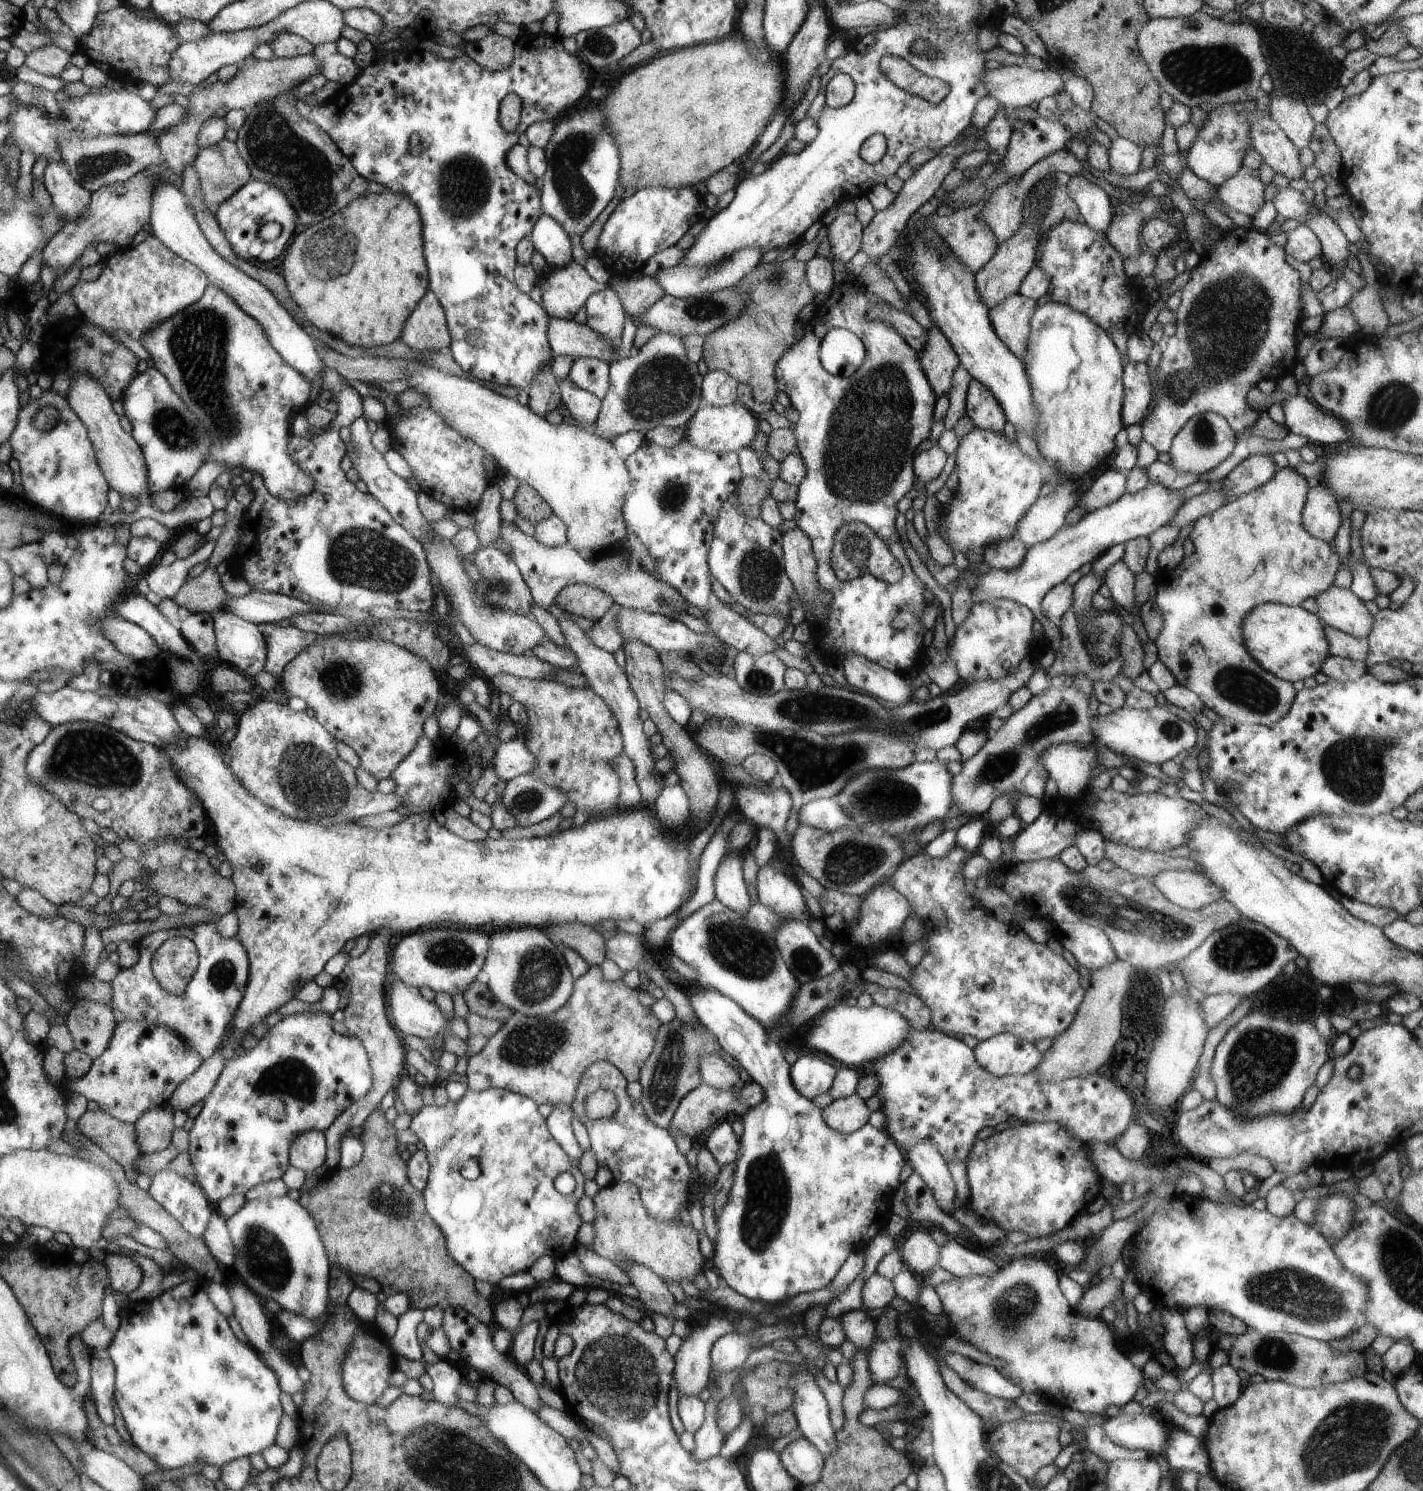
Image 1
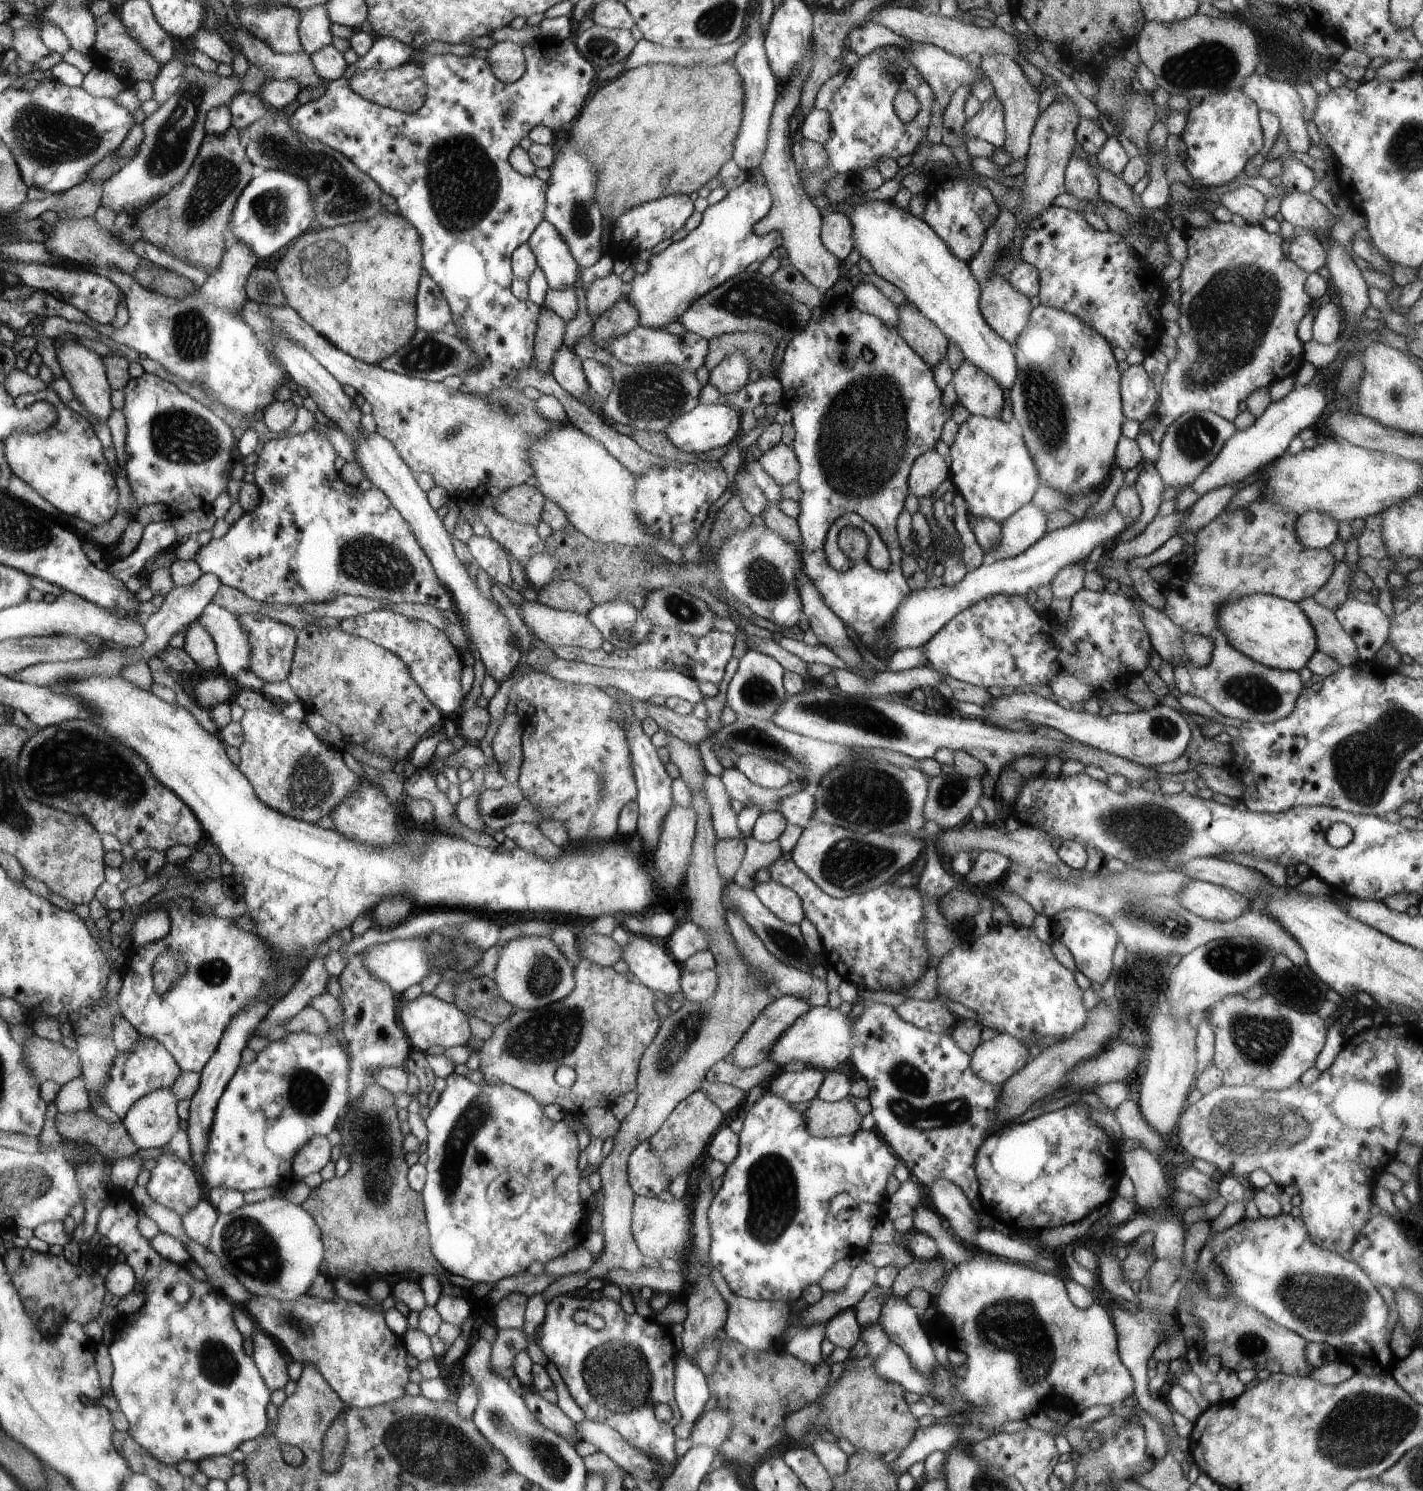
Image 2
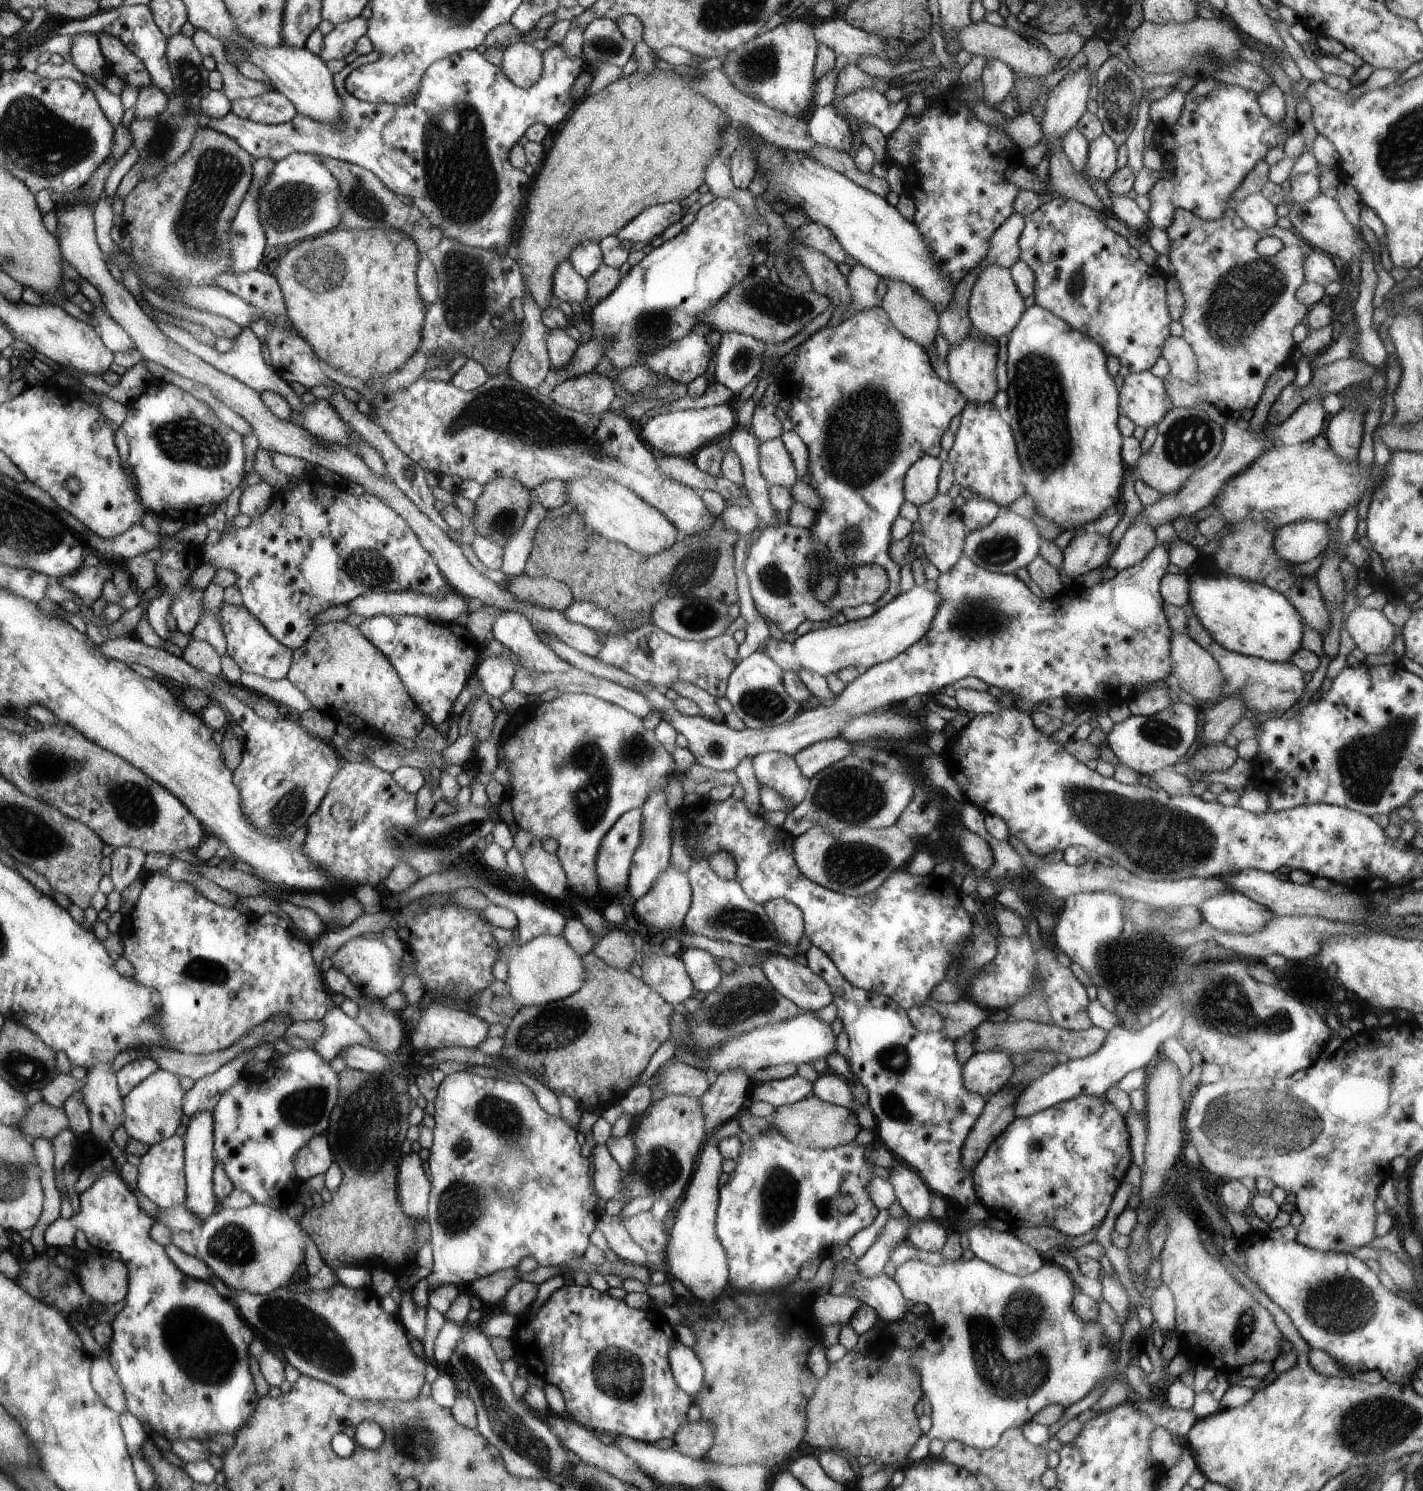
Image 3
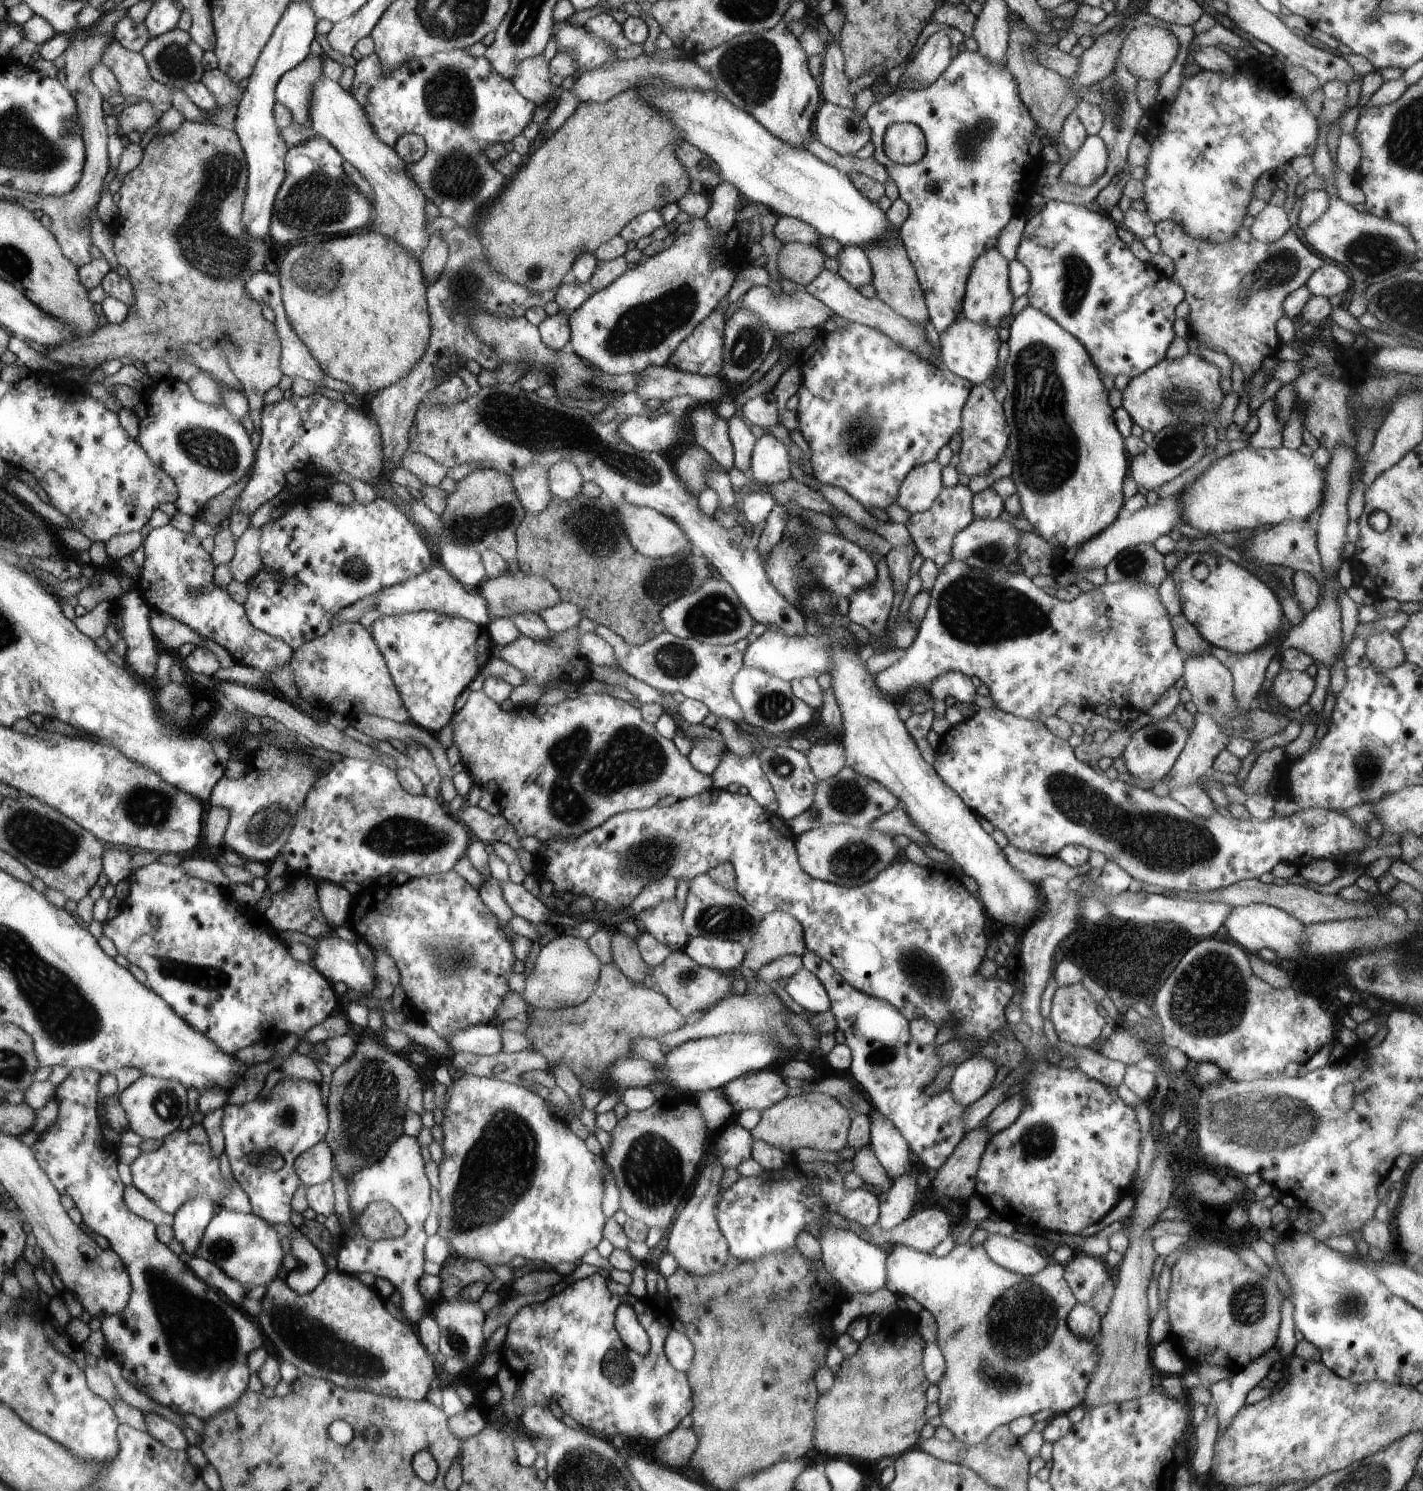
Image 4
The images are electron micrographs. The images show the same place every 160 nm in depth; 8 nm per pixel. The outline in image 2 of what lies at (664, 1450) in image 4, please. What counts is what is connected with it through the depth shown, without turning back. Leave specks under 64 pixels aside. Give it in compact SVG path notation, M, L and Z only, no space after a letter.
M717 1408L703 1412L691 1426L690 1446L706 1445L717 1449L729 1437L731 1428L731 1418L727 1413L720 1413Z

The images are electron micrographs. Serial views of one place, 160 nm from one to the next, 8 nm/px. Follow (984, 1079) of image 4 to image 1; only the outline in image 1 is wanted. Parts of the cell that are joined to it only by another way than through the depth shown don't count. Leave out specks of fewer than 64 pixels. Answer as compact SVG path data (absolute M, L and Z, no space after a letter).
M1000 1033L983 1041L979 1041L973 1048L973 1054L978 1064L984 1068L984 1070L987 1070L997 1077L1032 1073L1036 1066L1038 1066L1043 1055L1036 1049L1035 1043L1025 1041L1010 1033Z

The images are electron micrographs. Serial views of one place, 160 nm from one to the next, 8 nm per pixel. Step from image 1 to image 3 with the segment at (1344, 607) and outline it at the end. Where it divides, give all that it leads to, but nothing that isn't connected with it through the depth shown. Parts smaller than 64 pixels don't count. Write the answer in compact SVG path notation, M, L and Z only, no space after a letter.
M1356 607L1346 618L1356 646L1365 654L1384 654L1392 649L1394 625L1382 611Z

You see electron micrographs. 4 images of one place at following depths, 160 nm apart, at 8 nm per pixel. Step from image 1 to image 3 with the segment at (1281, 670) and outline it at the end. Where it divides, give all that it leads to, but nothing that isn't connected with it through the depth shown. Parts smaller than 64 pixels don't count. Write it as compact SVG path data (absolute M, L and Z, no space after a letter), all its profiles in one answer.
M1196 572L1188 574L1189 603L1200 624L1220 646L1233 653L1247 657L1258 657L1267 661L1288 662L1302 644L1302 617L1292 603L1277 590L1265 584L1249 581L1234 575L1221 573L1204 576Z

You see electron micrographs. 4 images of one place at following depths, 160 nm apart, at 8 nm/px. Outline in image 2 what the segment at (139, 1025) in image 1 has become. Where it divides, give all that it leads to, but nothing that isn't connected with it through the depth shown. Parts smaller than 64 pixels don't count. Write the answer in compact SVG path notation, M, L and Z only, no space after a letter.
M140 1037L132 1051L117 1053L109 1070L109 1083L101 1091L104 1102L119 1118L124 1118L130 1108L148 1093L158 1089L170 1089L182 1072L177 1059L156 1039Z

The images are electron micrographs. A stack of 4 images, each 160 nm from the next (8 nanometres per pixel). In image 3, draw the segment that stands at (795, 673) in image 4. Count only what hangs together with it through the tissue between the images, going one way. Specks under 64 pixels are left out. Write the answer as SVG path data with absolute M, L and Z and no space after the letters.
M915 585L910 591L898 595L868 618L847 620L842 625L811 631L799 636L792 643L770 636L762 642L763 651L783 672L797 673L799 670L808 669L826 677L848 667L869 669L897 657L918 642L930 628L940 601L941 597L937 592L927 590L924 585Z

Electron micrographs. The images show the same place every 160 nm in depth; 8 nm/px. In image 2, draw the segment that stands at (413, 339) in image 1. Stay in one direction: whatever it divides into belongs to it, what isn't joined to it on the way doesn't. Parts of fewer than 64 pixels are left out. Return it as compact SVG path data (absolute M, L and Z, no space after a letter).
M428 273L421 278L416 304L418 329L429 333L447 331L446 326L453 320L452 308L438 283Z

